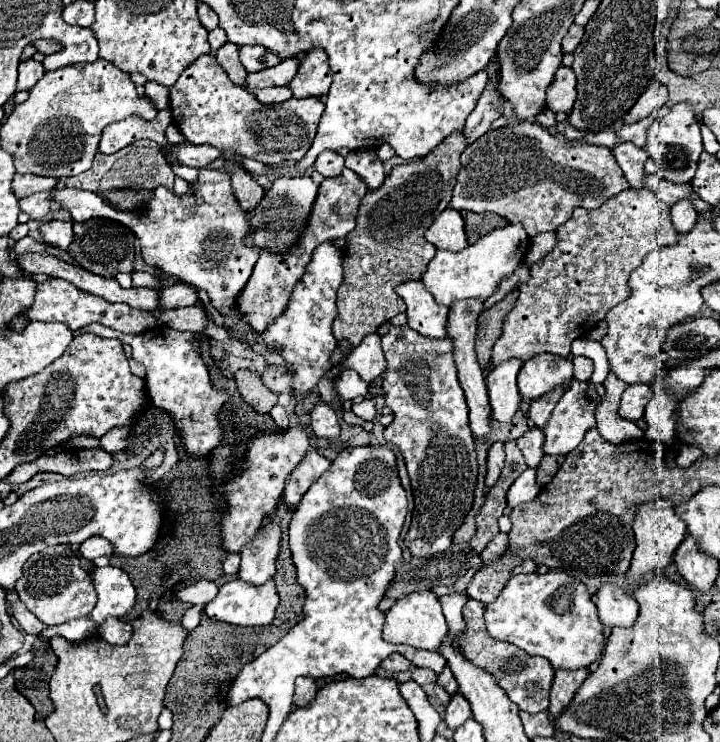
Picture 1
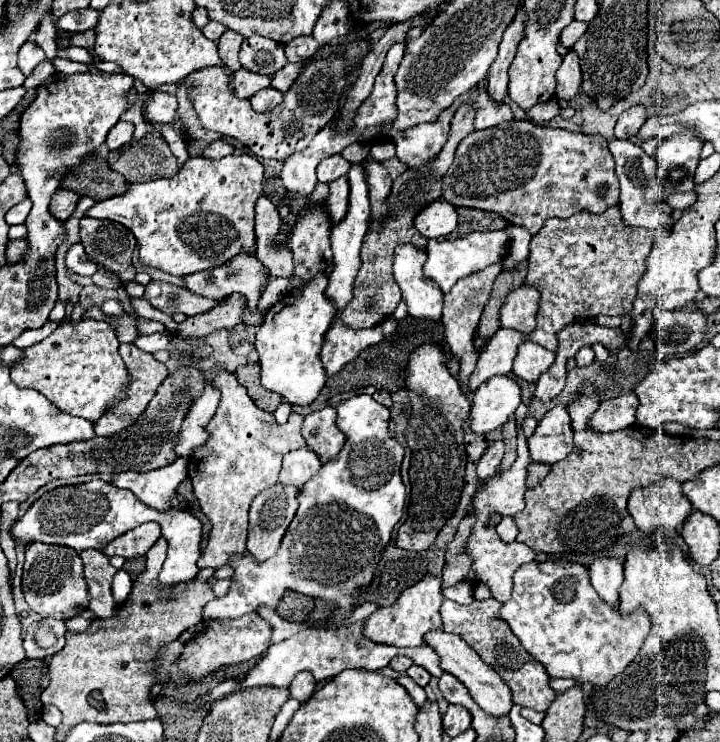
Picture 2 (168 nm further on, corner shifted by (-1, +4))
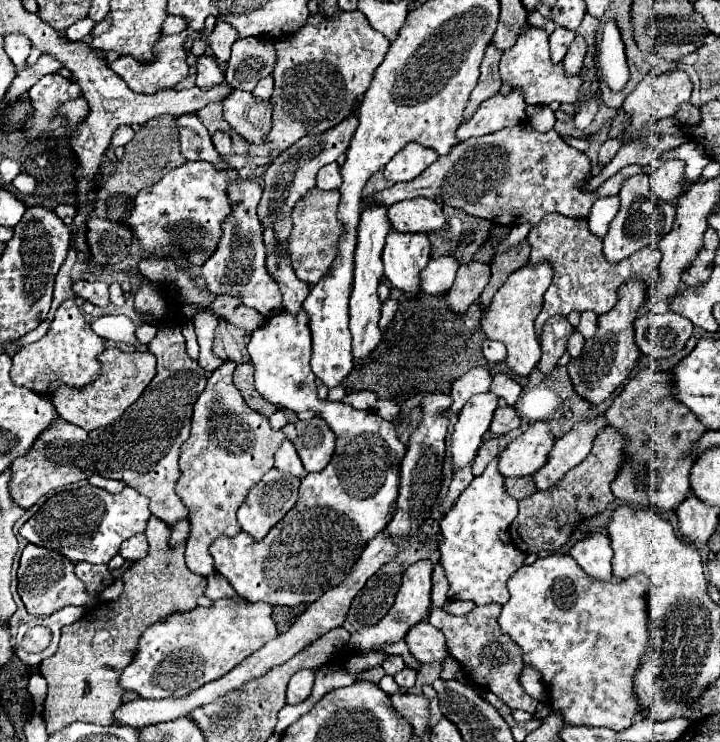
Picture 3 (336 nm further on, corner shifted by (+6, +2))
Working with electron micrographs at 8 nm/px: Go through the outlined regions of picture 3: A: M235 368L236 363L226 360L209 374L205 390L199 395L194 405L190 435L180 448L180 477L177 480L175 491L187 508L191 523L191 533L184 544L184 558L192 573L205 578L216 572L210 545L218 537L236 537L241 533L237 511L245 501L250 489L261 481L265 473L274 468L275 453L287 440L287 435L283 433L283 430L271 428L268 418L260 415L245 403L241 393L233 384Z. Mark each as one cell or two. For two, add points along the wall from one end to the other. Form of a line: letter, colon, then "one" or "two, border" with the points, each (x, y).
A: one

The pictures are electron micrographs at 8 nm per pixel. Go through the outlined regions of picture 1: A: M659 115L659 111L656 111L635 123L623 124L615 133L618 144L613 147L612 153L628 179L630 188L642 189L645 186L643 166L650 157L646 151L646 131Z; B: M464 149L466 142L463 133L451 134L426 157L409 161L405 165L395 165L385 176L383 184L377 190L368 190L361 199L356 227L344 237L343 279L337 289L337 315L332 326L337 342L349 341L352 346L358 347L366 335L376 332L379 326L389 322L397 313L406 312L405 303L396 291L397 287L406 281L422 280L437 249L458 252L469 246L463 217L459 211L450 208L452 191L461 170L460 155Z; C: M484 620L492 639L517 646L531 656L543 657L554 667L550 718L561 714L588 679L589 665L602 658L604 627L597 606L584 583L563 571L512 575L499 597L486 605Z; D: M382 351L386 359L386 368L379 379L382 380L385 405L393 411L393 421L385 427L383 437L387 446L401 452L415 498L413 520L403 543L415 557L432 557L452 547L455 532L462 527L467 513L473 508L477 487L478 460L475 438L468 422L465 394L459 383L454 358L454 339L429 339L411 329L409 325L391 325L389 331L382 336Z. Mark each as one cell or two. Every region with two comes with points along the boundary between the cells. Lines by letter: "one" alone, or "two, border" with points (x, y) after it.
A: two, border (618, 144), (629, 141), (645, 148)
B: two, border (449, 208), (445, 208), (424, 231), (424, 236), (437, 248)
C: two, border (587, 668), (580, 666), (578, 668), (558, 667), (554, 669)
D: one

